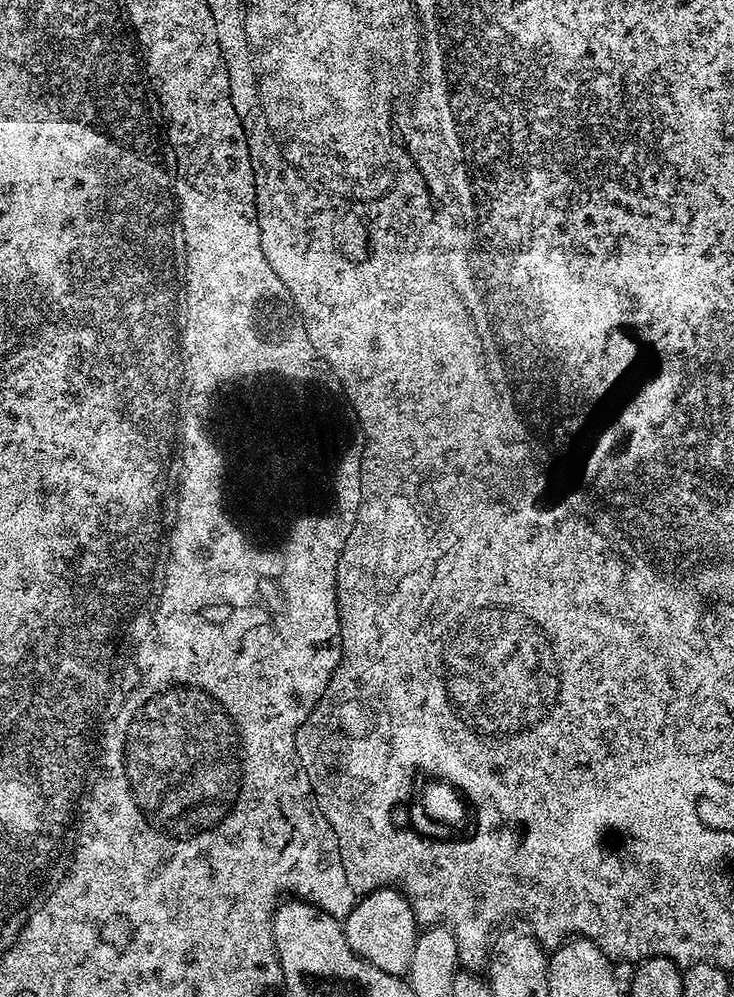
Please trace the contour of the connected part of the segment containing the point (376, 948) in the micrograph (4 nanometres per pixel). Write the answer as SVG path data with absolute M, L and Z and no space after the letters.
M379 888L361 895L342 923L346 942L350 942L354 954L386 974L407 977L410 958L414 958L418 925L410 902L401 892L394 888Z

